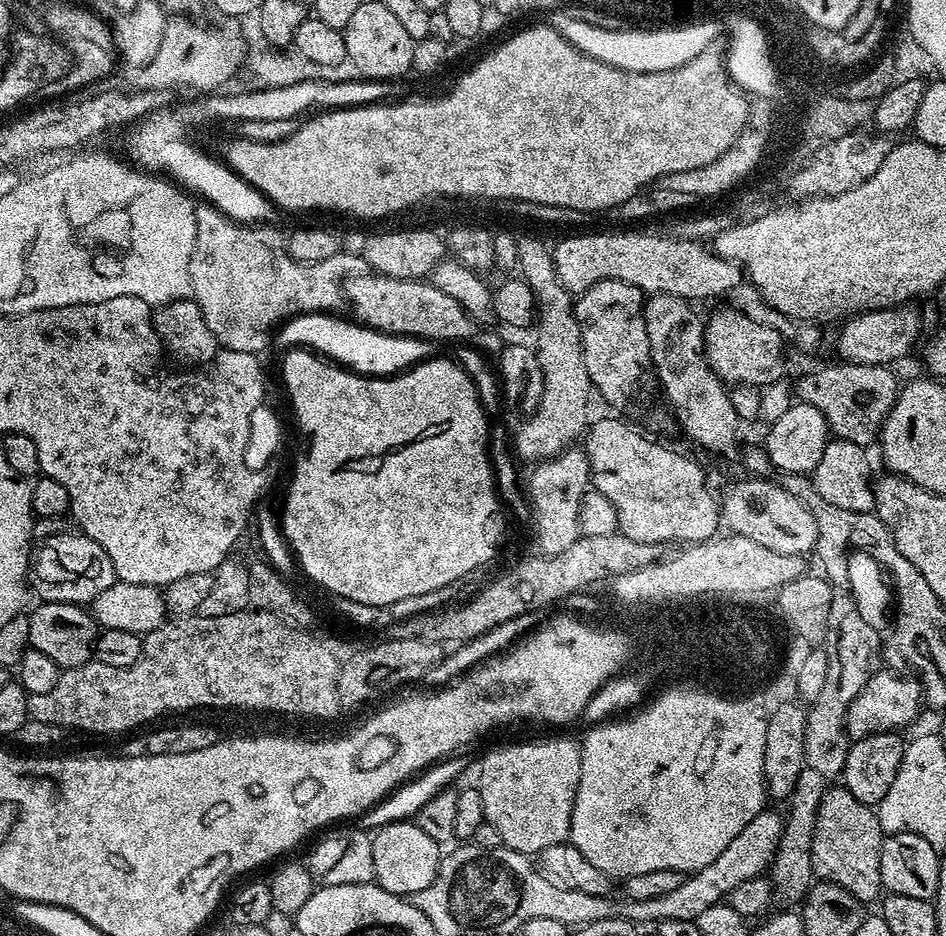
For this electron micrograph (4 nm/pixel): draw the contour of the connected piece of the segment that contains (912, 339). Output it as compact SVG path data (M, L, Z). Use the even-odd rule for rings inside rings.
M911 303L897 304L894 308L879 308L873 312L852 314L836 336L836 352L841 361L849 364L888 365L894 358L911 353L921 343L924 320Z

